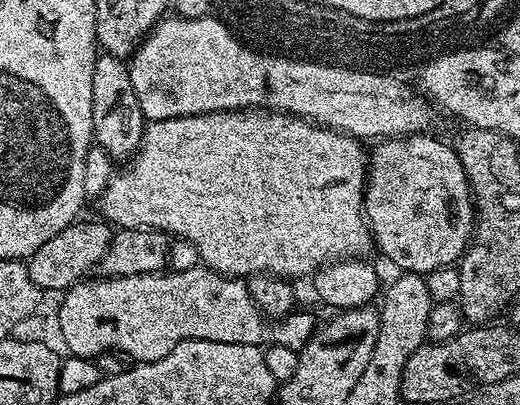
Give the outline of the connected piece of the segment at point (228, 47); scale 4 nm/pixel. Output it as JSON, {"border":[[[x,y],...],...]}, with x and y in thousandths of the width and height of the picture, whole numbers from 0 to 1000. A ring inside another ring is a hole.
{"border":[[[410,40],[333,42],[310,44],[283,94],[275,96],[262,126],[250,136],[246,153],[250,207],[258,217],[258,237],[265,237],[265,257],[285,301],[375,281],[410,281],[421,272],[490,267],[529,272],[535,281],[562,281],[567,291],[590,291],[610,311],[652,321],[694,346],[715,338],[737,346],[773,341],[779,331],[806,331],[821,323],[831,301],[833,254],[806,230],[792,232],[790,217],[754,183],[725,183],[715,173],[706,183],[679,183],[665,165],[658,173],[625,170],[608,148],[502,128],[471,109],[444,74],[446,86],[437,59],[421,54],[419,47],[408,44]]]}

